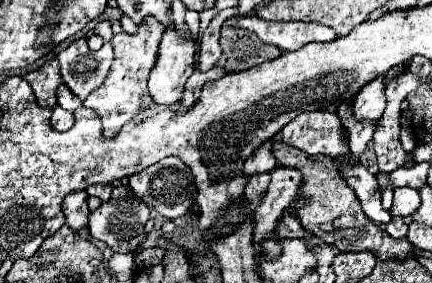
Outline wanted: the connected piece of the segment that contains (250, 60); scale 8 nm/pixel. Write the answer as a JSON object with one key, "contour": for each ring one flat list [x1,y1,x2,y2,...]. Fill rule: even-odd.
{"contour":[[224,22,224,26,222,26,220,46,222,46,222,54,226,58,226,62,222,66,226,72,248,70,256,64,278,58,282,54,278,48,262,44,254,32,232,28,228,22]]}

